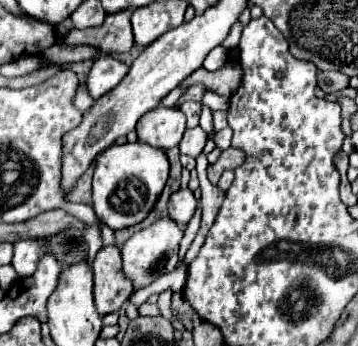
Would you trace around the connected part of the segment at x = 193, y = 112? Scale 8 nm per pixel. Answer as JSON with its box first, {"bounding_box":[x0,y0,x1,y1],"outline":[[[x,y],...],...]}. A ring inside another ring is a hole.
{"bounding_box":[180,101,202,129],"outline":[[[184,101],[184,103],[180,105],[180,111],[186,115],[186,119],[188,119],[188,123],[186,123],[186,125],[188,125],[190,129],[198,125],[200,109],[202,109],[202,103],[196,103],[196,101]]]}

